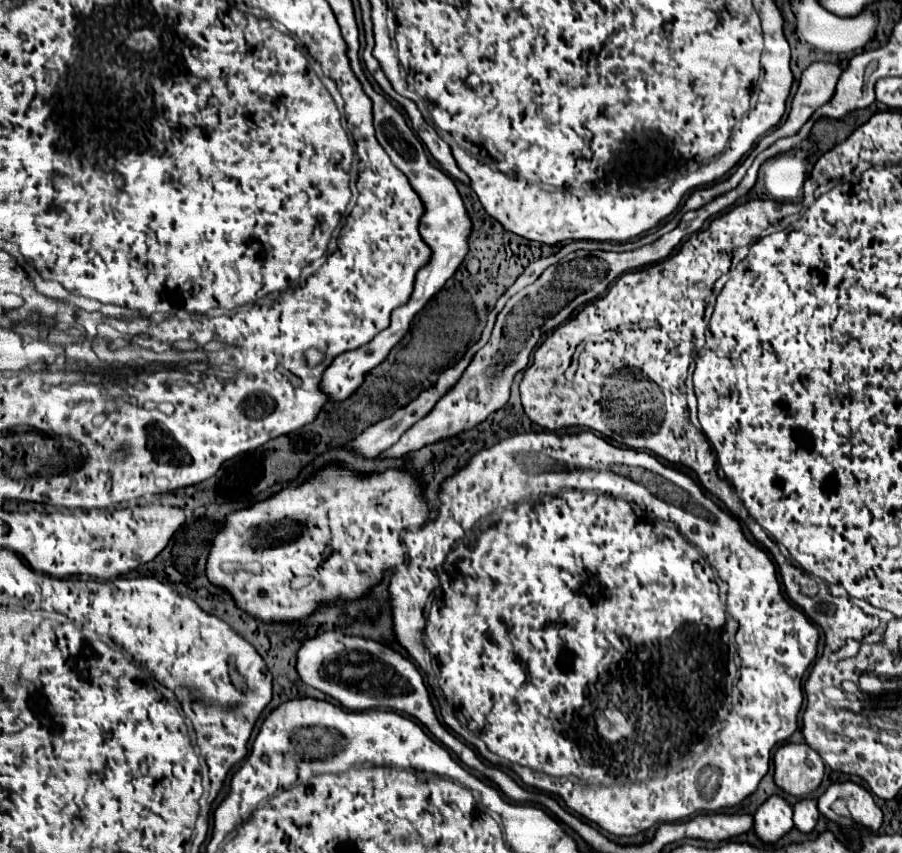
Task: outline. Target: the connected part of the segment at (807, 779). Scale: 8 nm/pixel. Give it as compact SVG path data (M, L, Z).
M785 744L775 756L775 784L795 796L807 798L823 780L823 760L807 744Z

